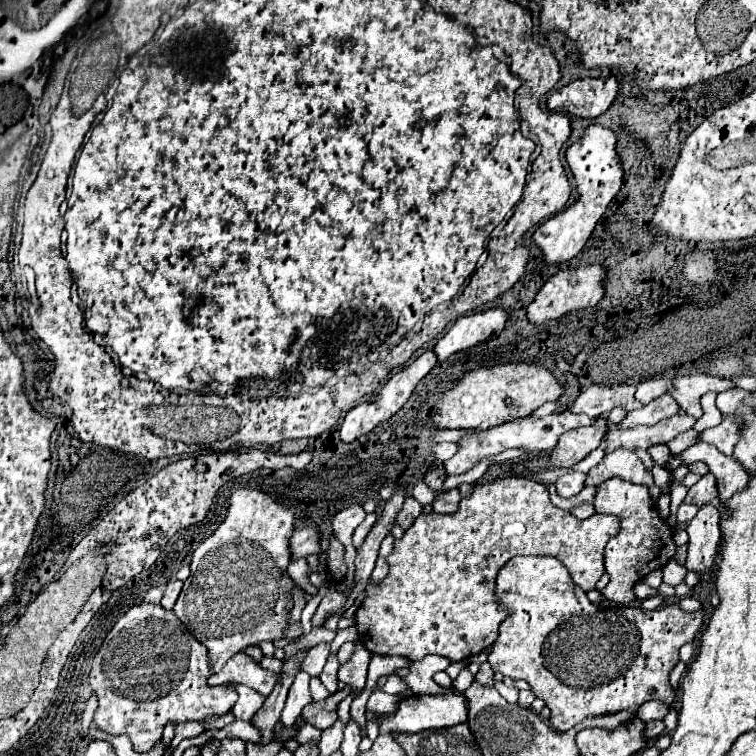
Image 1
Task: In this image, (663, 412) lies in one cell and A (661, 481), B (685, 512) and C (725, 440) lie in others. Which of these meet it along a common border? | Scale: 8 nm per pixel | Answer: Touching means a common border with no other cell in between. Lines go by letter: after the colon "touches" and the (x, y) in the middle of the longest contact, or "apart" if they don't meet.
A: apart
B: apart
C: apart

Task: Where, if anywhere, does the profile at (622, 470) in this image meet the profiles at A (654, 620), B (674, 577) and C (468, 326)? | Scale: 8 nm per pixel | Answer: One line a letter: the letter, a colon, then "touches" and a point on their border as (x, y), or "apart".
A: apart
B: apart
C: apart

